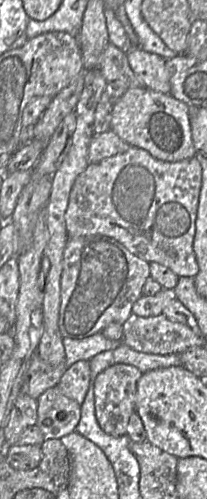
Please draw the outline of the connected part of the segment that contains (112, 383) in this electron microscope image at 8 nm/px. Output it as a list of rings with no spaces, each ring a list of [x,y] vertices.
[[[114,364],[95,380],[95,416],[101,429],[112,436],[127,434],[127,425],[136,411],[137,382],[142,372],[128,364]]]

